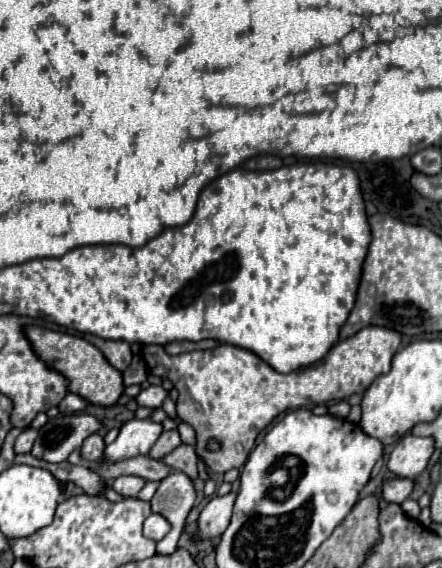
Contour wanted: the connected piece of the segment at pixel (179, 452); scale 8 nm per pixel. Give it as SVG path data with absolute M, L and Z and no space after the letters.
M181 444L181 446L175 448L169 456L165 456L163 462L165 462L167 466L171 466L173 470L179 470L179 472L187 474L191 480L197 478L197 454L195 454L193 446Z

